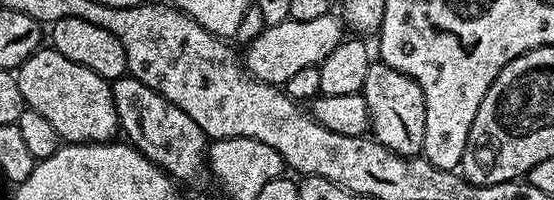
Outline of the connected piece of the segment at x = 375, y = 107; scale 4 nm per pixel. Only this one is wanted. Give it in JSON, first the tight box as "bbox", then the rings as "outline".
{"bbox":[362,62,425,157],"outline":[[[373,62],[365,74],[362,93],[369,110],[370,135],[398,156],[418,157],[425,142],[425,98],[421,86],[382,62]]]}

